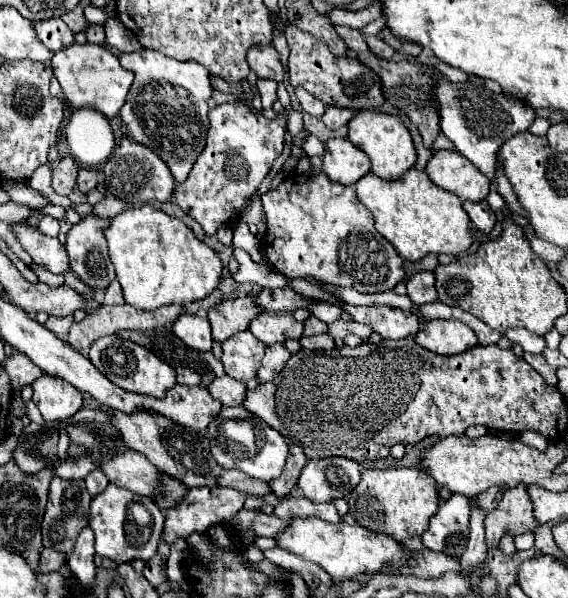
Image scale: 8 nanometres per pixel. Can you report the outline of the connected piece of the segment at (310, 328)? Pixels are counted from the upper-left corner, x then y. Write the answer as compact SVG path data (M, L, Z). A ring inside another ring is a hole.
M310 316L306 322L304 322L304 336L314 336L314 334L324 334L326 330L328 330L328 326L322 322L322 320L318 320L316 316Z

